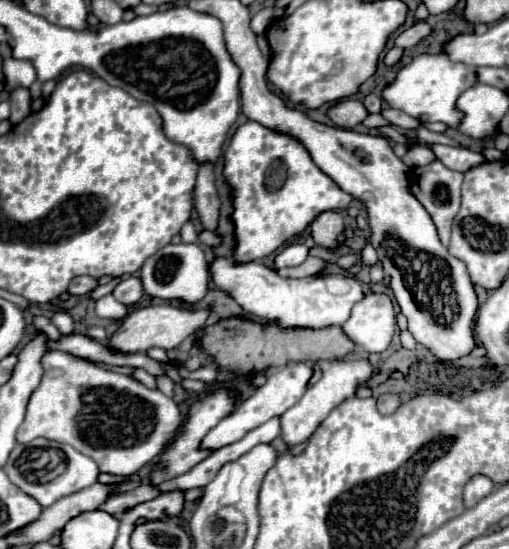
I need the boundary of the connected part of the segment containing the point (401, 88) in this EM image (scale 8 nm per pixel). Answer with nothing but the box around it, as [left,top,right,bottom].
[382,53,478,129]

